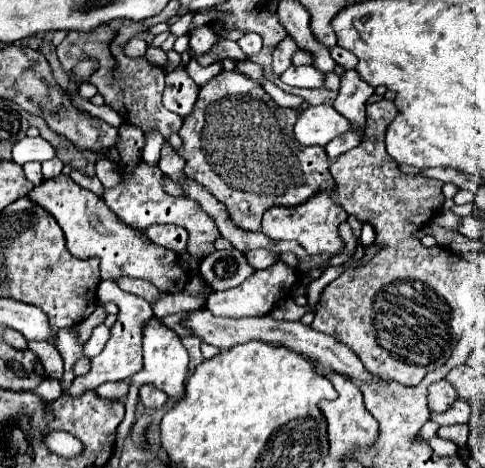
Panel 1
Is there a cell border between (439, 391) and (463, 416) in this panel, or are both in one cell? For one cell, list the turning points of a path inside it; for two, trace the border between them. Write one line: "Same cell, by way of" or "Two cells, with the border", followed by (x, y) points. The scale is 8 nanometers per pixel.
Two cells, with the border (431, 413), (441, 414), (442, 412), (446, 412), (446, 410), (449, 410), (454, 405), (454, 402), (456, 402), (456, 400), (459, 400), (459, 398)

